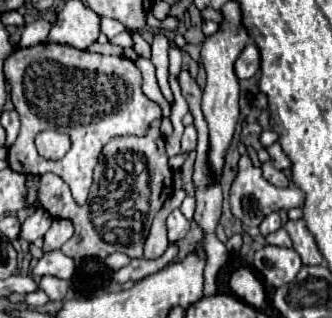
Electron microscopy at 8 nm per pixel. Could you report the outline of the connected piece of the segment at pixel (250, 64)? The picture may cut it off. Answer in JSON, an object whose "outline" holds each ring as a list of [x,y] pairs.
{"outline":[[[250,40],[242,50],[242,54],[238,56],[238,60],[234,62],[234,72],[236,72],[236,78],[246,80],[256,76],[258,70],[260,70],[260,52],[256,50],[256,44]]]}

